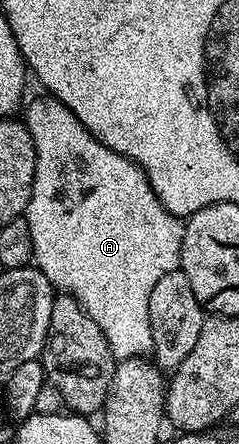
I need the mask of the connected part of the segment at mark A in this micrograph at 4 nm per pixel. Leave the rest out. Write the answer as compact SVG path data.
M49 95L41 96L36 98L30 106L28 106L29 104L25 106L27 109L24 114L26 126L32 135L32 143L36 147L36 175L32 183L32 199L24 214L28 223L28 231L32 231L33 264L46 276L55 290L73 295L80 303L80 307L84 307L84 311L88 311L88 315L92 315L92 319L96 319L96 323L104 331L104 339L108 339L108 347L112 351L112 355L118 361L153 354L154 344L152 343L152 327L148 319L148 298L152 296L152 291L158 280L164 279L164 275L168 275L168 271L179 268L182 259L182 240L186 230L183 218L173 217L162 206L162 201L154 193L154 188L150 186L146 172L132 158L112 151L103 141L99 141L98 138L90 134L84 127L84 123L80 123L80 119L64 103L60 103Z

